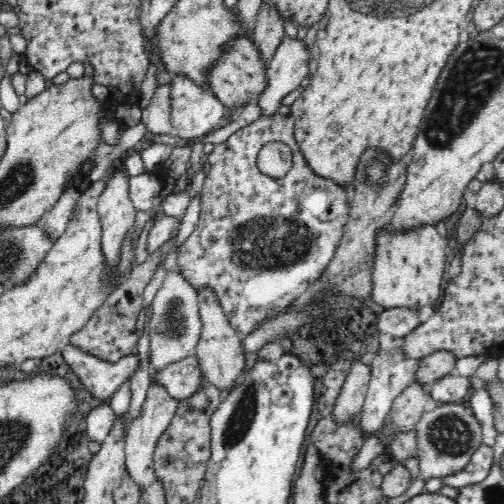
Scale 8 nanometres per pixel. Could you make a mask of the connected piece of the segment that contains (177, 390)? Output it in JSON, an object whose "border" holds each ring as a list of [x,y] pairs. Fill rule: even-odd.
{"border":[[[195,354],[167,364],[153,376],[153,382],[163,386],[177,401],[188,398],[204,386],[199,360]]]}

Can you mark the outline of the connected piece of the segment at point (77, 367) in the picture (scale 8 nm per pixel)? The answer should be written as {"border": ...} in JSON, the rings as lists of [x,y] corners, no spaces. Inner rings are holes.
{"border":[[[69,342],[62,345],[62,356],[85,388],[96,398],[107,401],[126,380],[131,380],[140,364],[138,352],[111,363]]]}

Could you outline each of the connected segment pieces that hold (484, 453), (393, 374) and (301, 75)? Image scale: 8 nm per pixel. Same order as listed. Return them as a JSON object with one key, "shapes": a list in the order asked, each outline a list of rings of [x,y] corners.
{"shapes":[[[[482,444],[461,471],[450,476],[442,476],[440,479],[442,479],[444,486],[454,486],[458,489],[470,486],[470,484],[478,484],[488,476],[493,459],[493,447]]],[[[401,341],[396,342],[396,345],[397,347],[386,352],[380,351],[379,348],[374,352],[374,358],[370,365],[370,384],[357,422],[357,426],[364,433],[364,436],[374,435],[380,432],[384,418],[390,412],[394,399],[410,383],[416,381],[416,372],[418,366],[420,366],[420,359],[406,357],[404,351],[400,349]]],[[[286,35],[282,37],[274,58],[267,66],[267,88],[258,94],[256,102],[263,113],[261,116],[274,116],[287,94],[296,93],[300,83],[309,73],[312,52],[306,48],[304,39]]]]}

